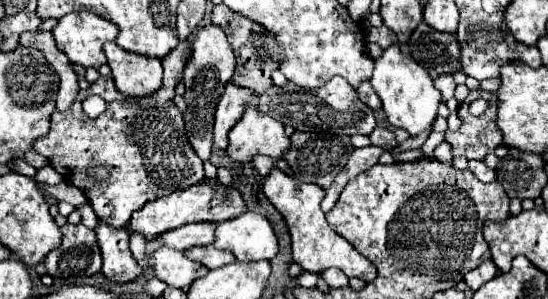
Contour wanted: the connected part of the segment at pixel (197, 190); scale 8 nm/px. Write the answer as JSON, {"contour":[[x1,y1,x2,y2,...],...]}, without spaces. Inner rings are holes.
{"contour":[[202,182,202,184,190,186,190,188,182,190,182,192,174,192,170,196,148,202,142,210,132,214,128,230,142,234,146,238,146,242,150,242,158,234,164,234,164,232,174,230,178,226,192,224,192,222,224,222,224,220,240,216,244,210,246,210,244,202,242,202,240,194,234,188,224,188,220,184,210,186,208,182]]}

